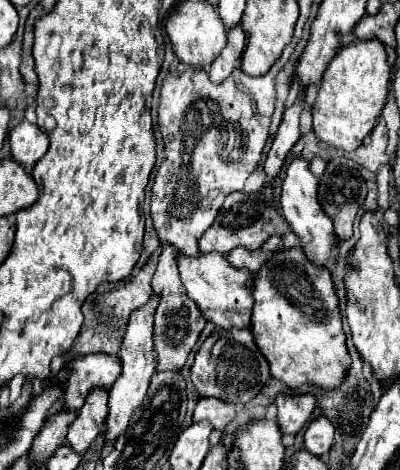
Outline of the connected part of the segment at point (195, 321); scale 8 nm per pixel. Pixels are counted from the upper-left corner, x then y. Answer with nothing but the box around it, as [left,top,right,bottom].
[153,246,207,372]

